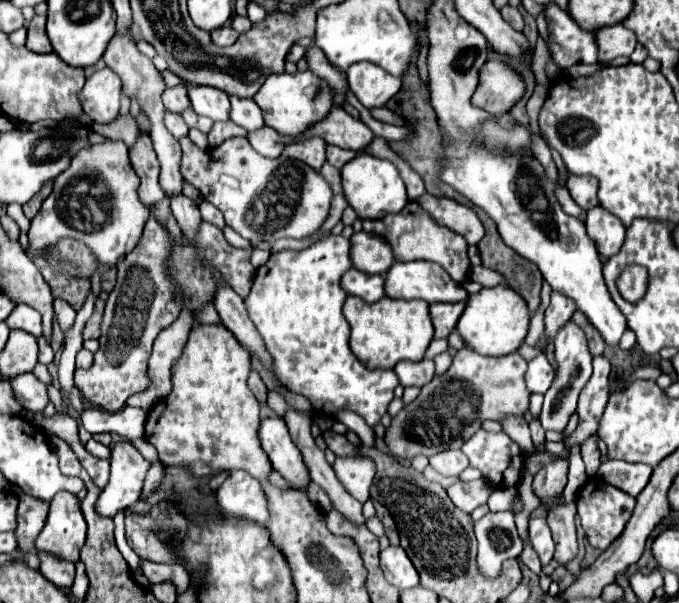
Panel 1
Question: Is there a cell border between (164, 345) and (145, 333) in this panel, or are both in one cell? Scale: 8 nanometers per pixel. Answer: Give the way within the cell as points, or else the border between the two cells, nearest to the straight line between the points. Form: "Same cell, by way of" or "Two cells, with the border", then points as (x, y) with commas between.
Two cells, with the border (126, 406), (129, 397), (145, 391), (150, 386), (148, 361), (152, 354), (154, 341), (182, 313)

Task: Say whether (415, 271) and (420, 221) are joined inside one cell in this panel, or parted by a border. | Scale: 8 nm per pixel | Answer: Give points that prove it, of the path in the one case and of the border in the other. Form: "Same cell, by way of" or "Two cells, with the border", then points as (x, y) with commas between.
Two cells, with the border (396, 261), (434, 262), (435, 264), (442, 266), (449, 273), (449, 276), (453, 277), (453, 280), (462, 283)

